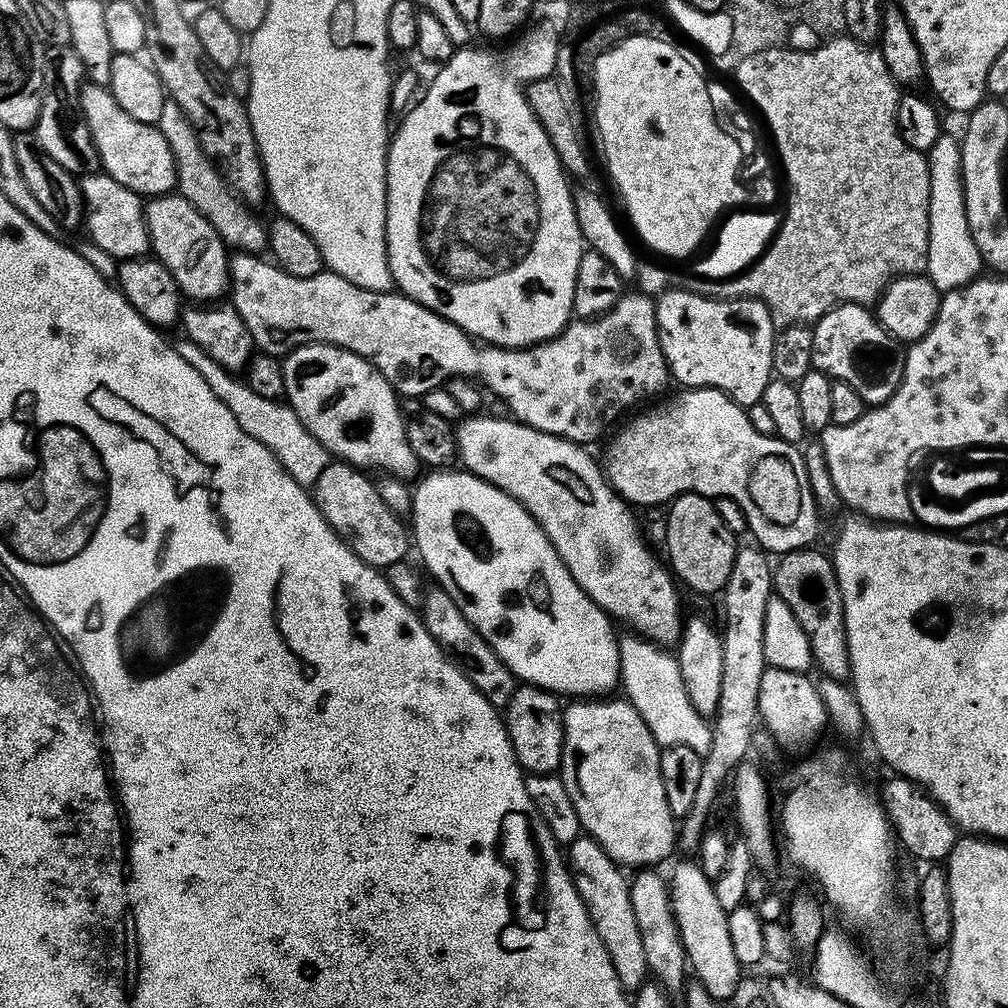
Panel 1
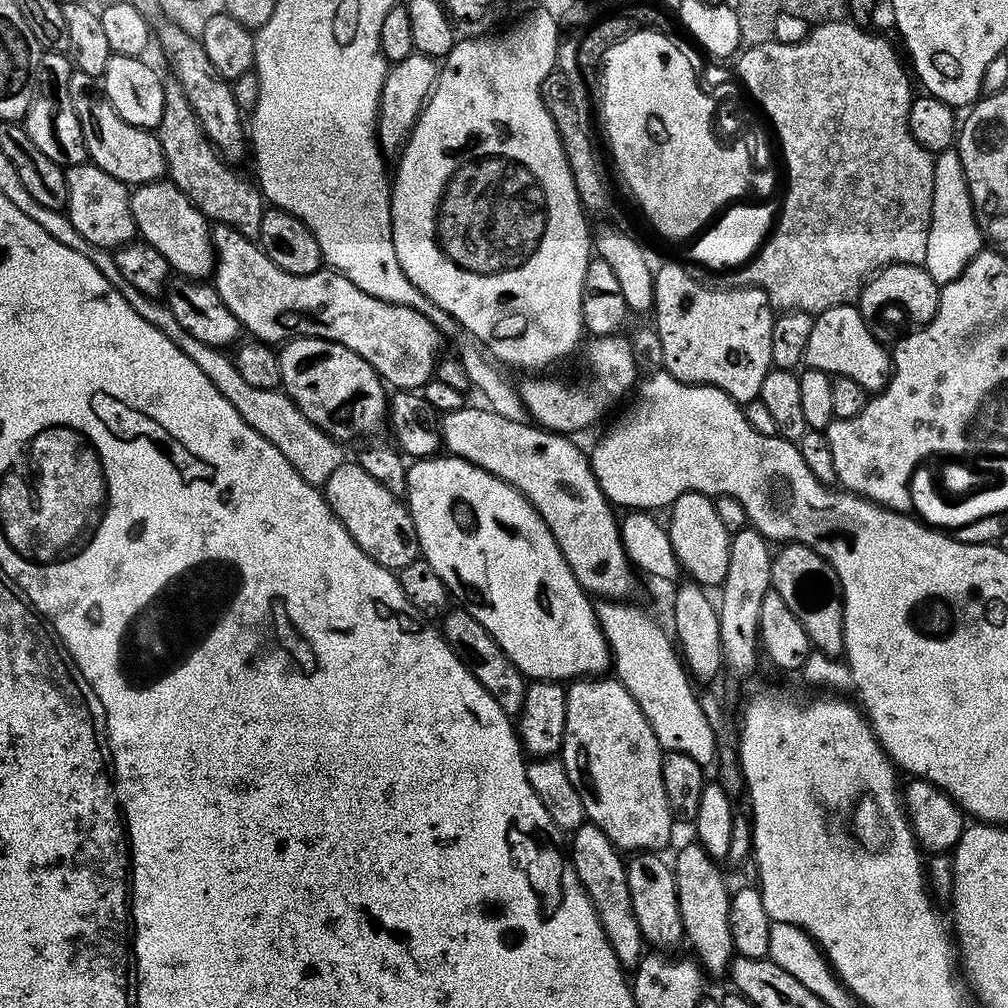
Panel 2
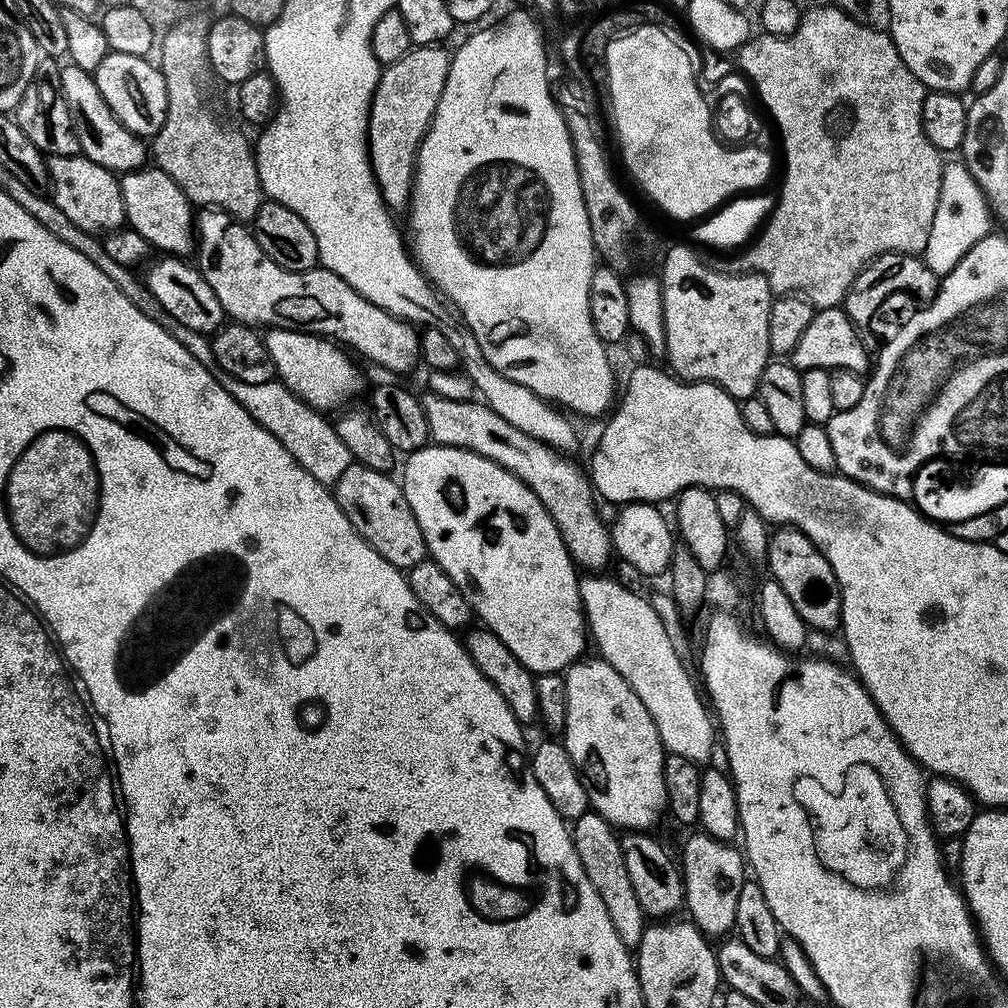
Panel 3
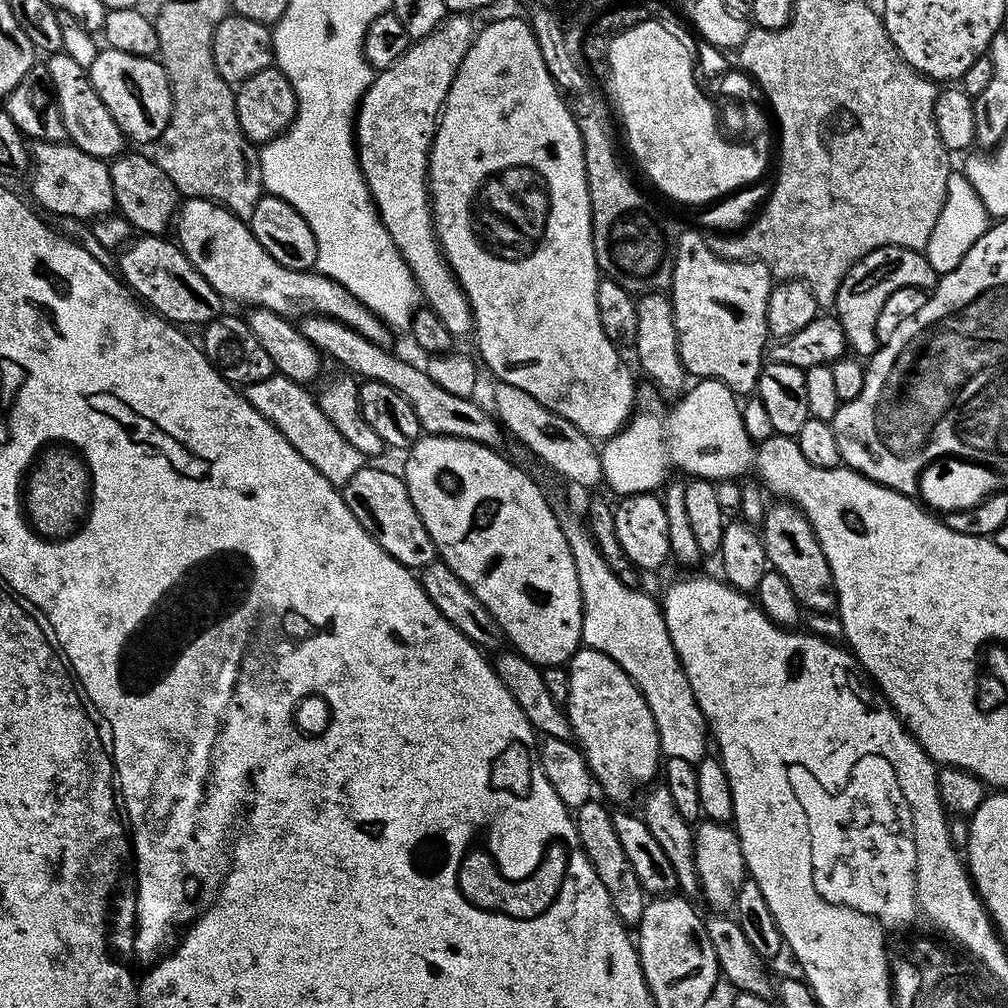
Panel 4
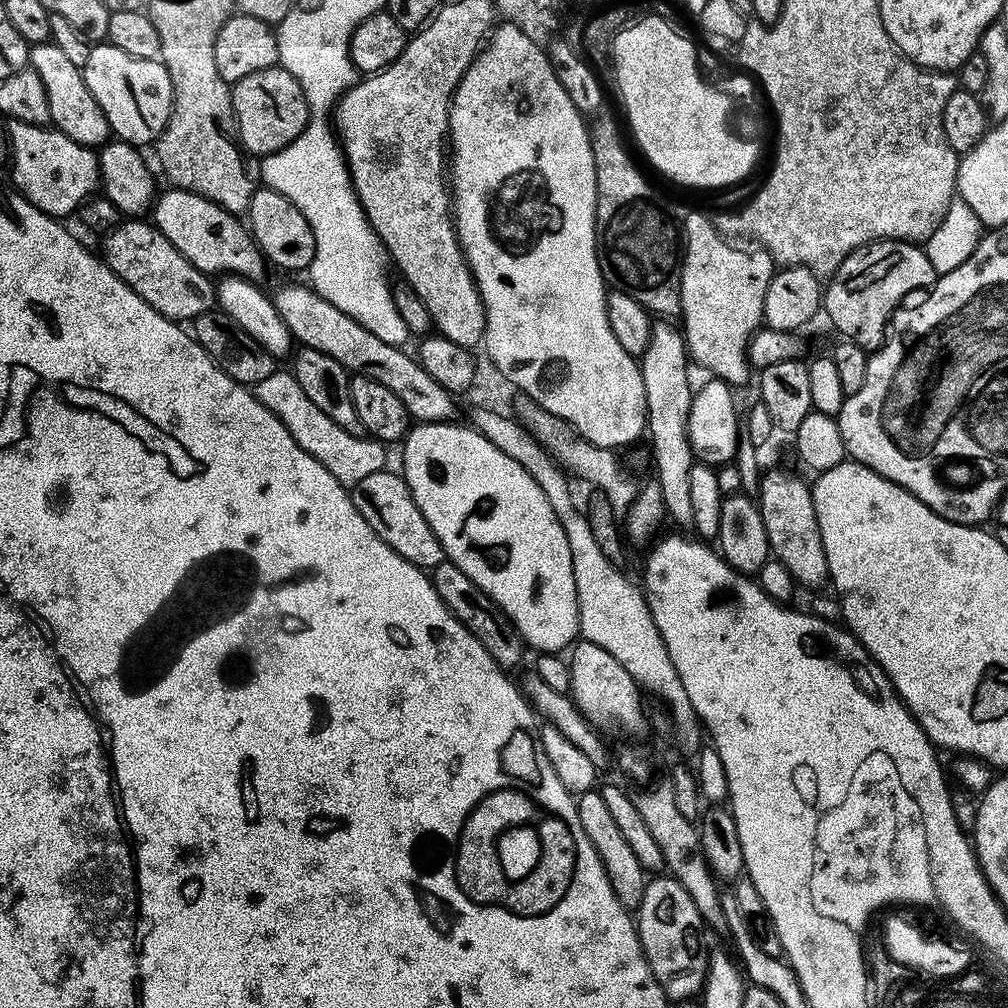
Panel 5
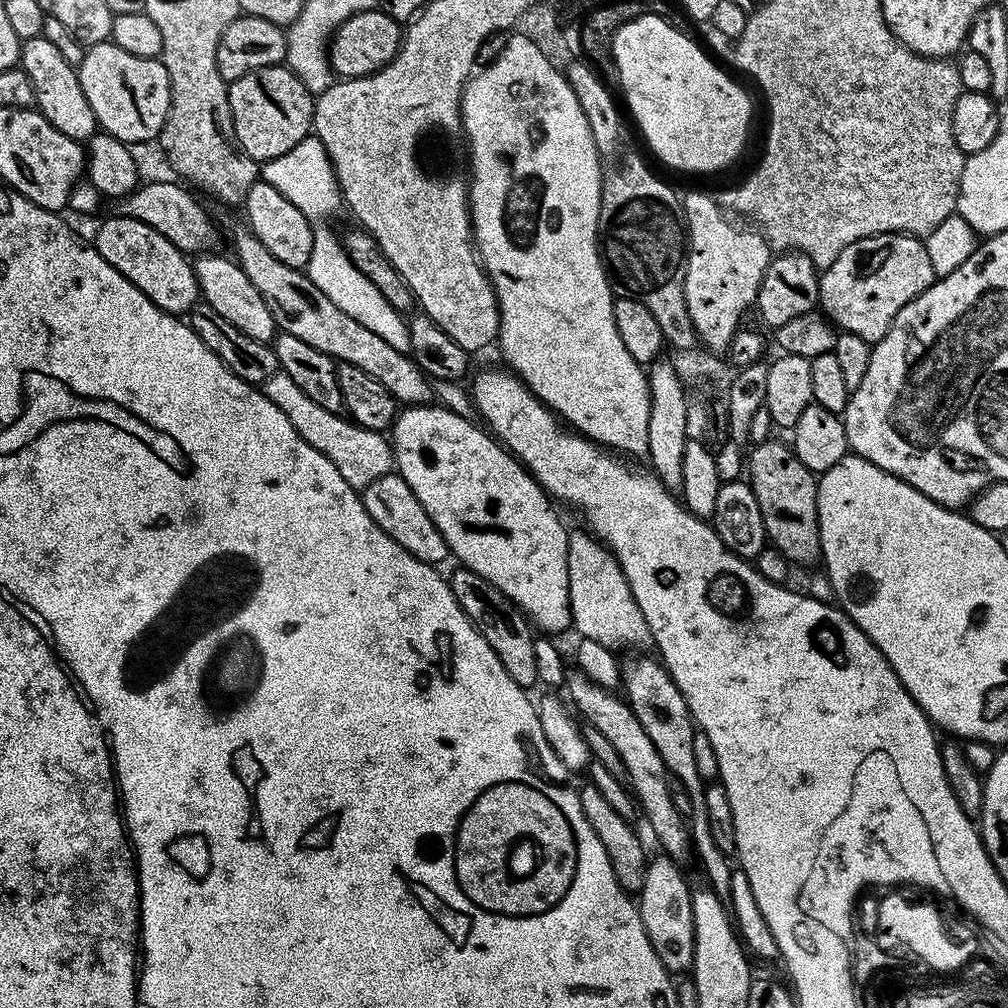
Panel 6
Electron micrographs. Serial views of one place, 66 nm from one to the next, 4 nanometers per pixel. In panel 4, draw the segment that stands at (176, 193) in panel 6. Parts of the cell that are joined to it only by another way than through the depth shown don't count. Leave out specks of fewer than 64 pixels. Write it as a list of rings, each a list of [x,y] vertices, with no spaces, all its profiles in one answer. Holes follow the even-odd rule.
[[[185,199],[174,217],[174,232],[175,228],[175,243],[179,244],[198,274],[202,274],[202,278],[206,278],[225,301],[237,300],[240,304],[259,306],[289,318],[303,318],[309,314],[328,316],[350,326],[371,344],[382,348],[391,345],[394,339],[392,329],[365,304],[356,301],[341,284],[315,270],[299,272],[274,262],[274,258],[262,250],[258,238],[254,238],[251,227],[216,201]]]

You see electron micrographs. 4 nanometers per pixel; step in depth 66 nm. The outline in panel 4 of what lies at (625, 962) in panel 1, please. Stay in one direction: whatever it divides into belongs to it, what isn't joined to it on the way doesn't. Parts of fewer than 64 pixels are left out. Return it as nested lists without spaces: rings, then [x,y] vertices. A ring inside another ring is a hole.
[[[593,798],[580,808],[575,809],[574,819],[578,838],[598,874],[602,886],[606,886],[606,894],[610,894],[610,902],[625,926],[639,925],[644,908],[649,897],[644,891],[642,882],[638,882],[638,874],[634,874],[634,866],[630,866],[630,858],[626,858],[626,850],[622,850],[622,842],[618,842],[618,833],[614,830],[612,812],[607,803],[599,804],[599,799]]]

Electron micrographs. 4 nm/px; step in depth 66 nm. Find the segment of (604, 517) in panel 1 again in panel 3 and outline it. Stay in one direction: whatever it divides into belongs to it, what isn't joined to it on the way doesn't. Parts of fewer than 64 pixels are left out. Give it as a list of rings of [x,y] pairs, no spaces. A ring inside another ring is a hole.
[[[425,391],[422,403],[431,443],[465,448],[482,458],[490,458],[490,462],[502,466],[507,472],[513,472],[540,499],[542,506],[546,506],[573,561],[581,569],[588,568],[584,570],[592,574],[607,569],[604,567],[607,566],[608,559],[613,559],[614,556],[612,537],[609,525],[604,525],[596,517],[597,497],[585,469],[583,472],[565,453],[557,452],[555,448],[530,438],[528,434],[522,434],[522,430],[510,426],[510,422],[506,422],[502,414],[483,402],[475,399],[450,402]]]

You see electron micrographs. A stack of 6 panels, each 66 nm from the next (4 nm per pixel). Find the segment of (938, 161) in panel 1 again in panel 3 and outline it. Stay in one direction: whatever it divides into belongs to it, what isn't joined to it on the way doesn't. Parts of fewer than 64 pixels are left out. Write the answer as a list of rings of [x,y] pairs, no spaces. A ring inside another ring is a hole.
[[[963,162],[945,163],[942,170],[942,190],[938,194],[938,210],[934,210],[934,223],[930,226],[930,239],[926,241],[926,250],[922,259],[937,278],[943,278],[966,258],[966,254],[982,238],[992,231],[994,217],[988,211],[988,203],[970,170]]]

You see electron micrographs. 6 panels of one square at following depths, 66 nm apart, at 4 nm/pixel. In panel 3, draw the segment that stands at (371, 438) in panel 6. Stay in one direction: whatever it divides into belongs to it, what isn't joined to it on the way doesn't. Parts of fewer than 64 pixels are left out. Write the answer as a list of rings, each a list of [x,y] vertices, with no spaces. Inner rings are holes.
[[[221,375],[219,382],[238,402],[238,406],[242,406],[242,410],[246,410],[246,414],[250,414],[258,426],[270,430],[270,434],[274,434],[274,438],[286,446],[294,462],[298,462],[298,466],[302,466],[302,470],[309,472],[318,482],[336,485],[338,478],[342,478],[342,470],[354,463],[350,450],[346,450],[346,442],[338,438],[335,423],[327,415],[302,402],[302,398],[295,396],[279,379],[255,384],[238,382],[238,378]]]

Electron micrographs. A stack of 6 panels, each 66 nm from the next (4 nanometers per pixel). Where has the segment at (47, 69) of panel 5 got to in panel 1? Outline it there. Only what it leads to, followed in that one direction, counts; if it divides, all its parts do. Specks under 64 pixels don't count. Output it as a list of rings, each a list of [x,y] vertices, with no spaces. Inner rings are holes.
[[[85,83],[80,89],[80,109],[90,126],[103,171],[142,198],[169,195],[176,188],[176,167],[170,146],[157,125],[138,122],[126,114],[103,84]]]

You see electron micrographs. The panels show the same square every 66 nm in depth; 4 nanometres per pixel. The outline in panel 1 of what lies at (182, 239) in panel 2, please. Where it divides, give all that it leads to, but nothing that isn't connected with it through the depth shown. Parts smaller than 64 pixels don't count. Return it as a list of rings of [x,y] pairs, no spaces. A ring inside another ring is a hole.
[[[179,194],[153,196],[144,205],[144,217],[148,227],[148,242],[151,255],[174,274],[174,282],[180,287],[181,293],[188,296],[192,302],[216,302],[220,295],[227,293],[230,288],[230,252],[224,240],[186,202],[186,198]]]

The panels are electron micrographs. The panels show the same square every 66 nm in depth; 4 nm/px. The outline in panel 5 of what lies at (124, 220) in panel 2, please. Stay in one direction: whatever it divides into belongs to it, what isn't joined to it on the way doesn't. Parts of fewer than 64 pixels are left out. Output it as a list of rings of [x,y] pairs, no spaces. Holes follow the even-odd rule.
[[[8,120],[10,169],[17,192],[47,216],[73,215],[85,200],[100,188],[99,158],[93,149],[82,146],[58,129],[21,120]]]

